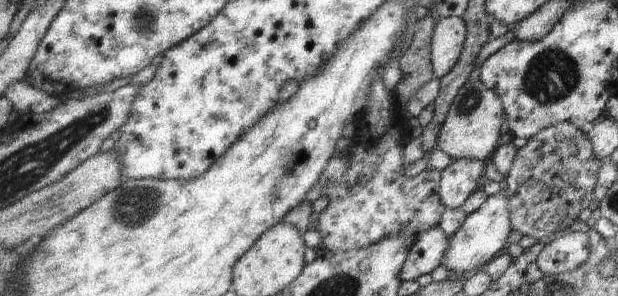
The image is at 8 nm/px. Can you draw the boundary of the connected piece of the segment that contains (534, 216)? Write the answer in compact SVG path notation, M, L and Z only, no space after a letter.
M555 123L538 131L534 137L527 139L522 148L516 150L510 169L502 181L508 203L510 229L518 235L531 237L536 241L567 231L569 225L577 220L578 213L586 209L592 201L600 166L601 160L594 155L585 132L576 129L571 123Z

